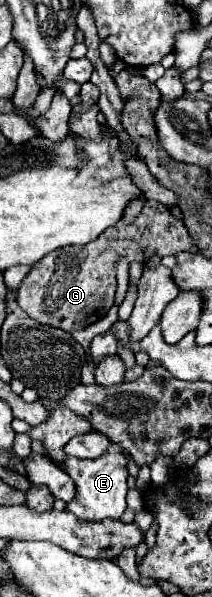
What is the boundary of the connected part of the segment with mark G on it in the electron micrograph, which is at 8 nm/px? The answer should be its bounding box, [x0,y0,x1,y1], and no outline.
[17,201,195,331]

